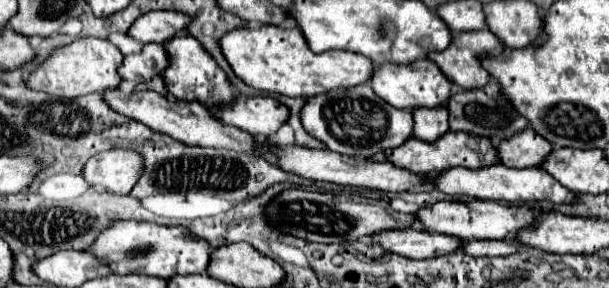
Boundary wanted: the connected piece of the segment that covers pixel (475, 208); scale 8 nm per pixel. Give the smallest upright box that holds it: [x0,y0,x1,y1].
[417,201,535,241]

